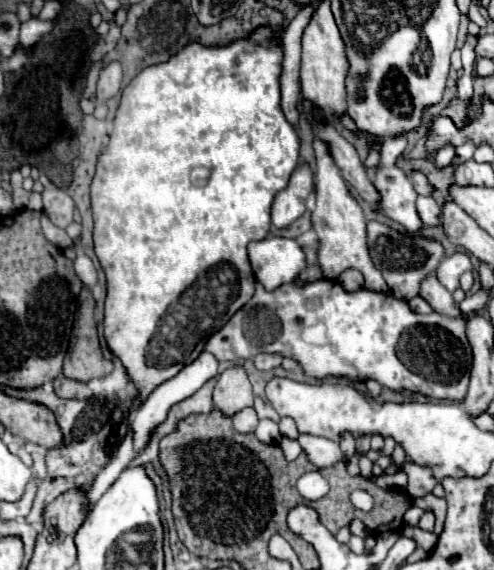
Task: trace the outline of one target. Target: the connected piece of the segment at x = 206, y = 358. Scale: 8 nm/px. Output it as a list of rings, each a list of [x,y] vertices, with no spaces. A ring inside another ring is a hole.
[[[204,351],[204,353],[200,353],[200,357],[198,357],[194,363],[186,365],[186,369],[182,369],[176,377],[172,377],[170,381],[164,381],[162,385],[158,385],[158,387],[150,393],[150,397],[146,397],[146,401],[140,405],[140,409],[136,411],[136,415],[130,417],[130,427],[132,427],[132,433],[134,433],[134,435],[132,435],[134,449],[144,449],[144,445],[148,443],[148,437],[150,437],[152,429],[166,419],[166,413],[168,413],[168,409],[170,409],[174,403],[178,403],[178,401],[182,401],[182,399],[194,395],[208,379],[212,379],[212,377],[216,377],[216,375],[218,375],[218,361],[216,361],[216,357],[214,357],[212,353]]]

